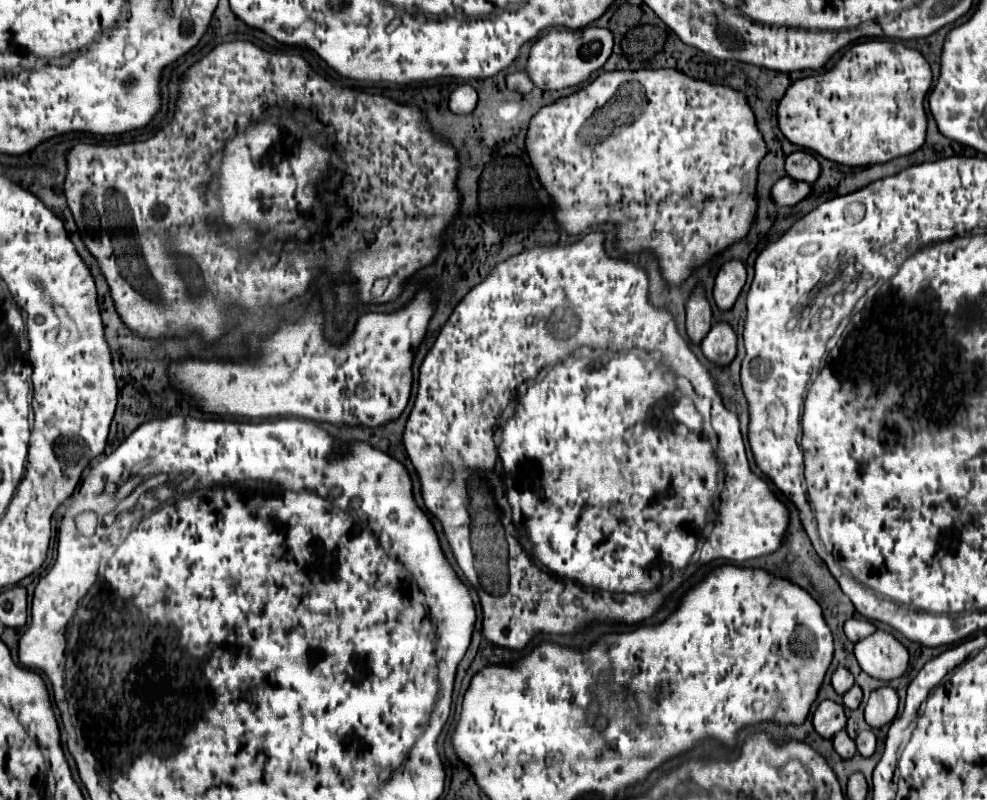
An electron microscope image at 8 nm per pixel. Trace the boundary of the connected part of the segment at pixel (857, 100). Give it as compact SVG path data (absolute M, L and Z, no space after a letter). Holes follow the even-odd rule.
M891 40L853 44L827 72L793 82L777 106L779 130L789 142L845 166L883 164L925 144L925 96L933 70L919 50ZM839 116L841 126L835 126Z

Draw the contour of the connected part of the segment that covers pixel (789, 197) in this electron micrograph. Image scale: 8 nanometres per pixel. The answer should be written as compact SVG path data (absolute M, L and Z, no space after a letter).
M789 176L779 178L771 188L771 198L777 206L795 206L803 198L807 198L811 192L811 186L807 182L791 180Z

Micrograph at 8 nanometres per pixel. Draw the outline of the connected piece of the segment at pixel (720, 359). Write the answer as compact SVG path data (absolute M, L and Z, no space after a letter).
M725 320L713 322L711 330L701 342L701 350L711 362L727 366L735 358L735 352L737 352L737 336L731 324L727 324Z

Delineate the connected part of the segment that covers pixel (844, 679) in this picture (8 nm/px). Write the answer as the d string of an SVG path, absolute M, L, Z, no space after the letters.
M837 666L833 676L831 676L831 682L833 682L833 688L837 694L845 694L849 690L849 686L855 684L853 680L853 674L845 668L845 666Z

